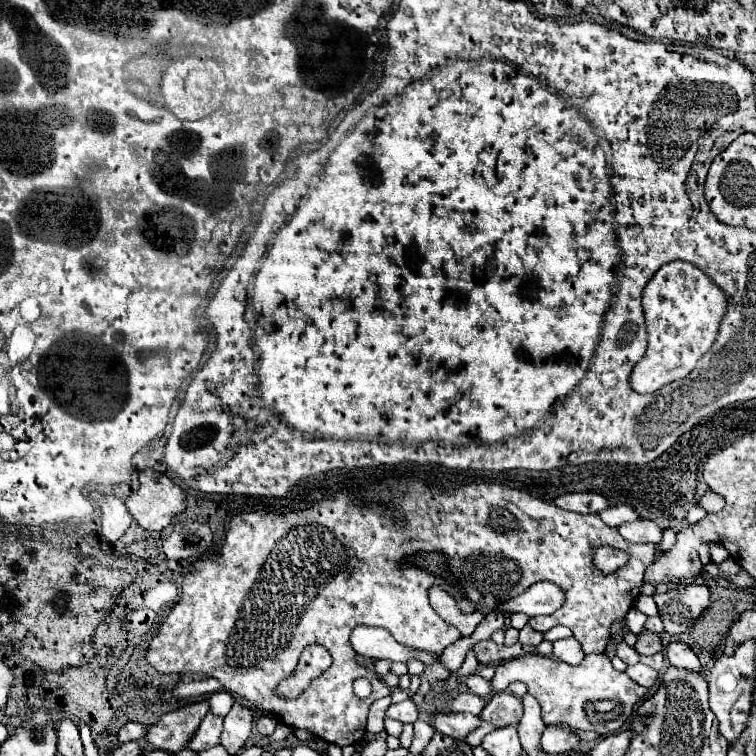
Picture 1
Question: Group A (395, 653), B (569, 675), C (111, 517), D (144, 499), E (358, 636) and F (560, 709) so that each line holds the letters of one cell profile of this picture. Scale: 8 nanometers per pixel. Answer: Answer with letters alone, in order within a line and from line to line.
A E
B F
C
D

